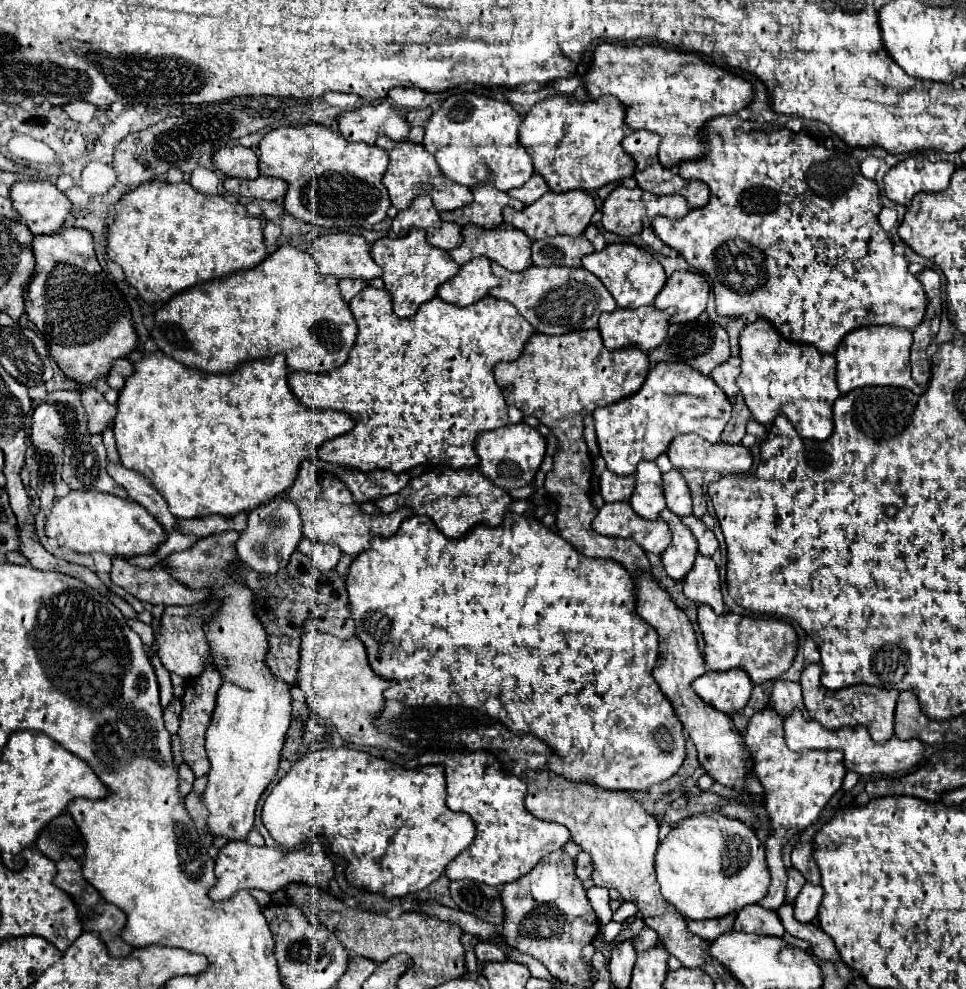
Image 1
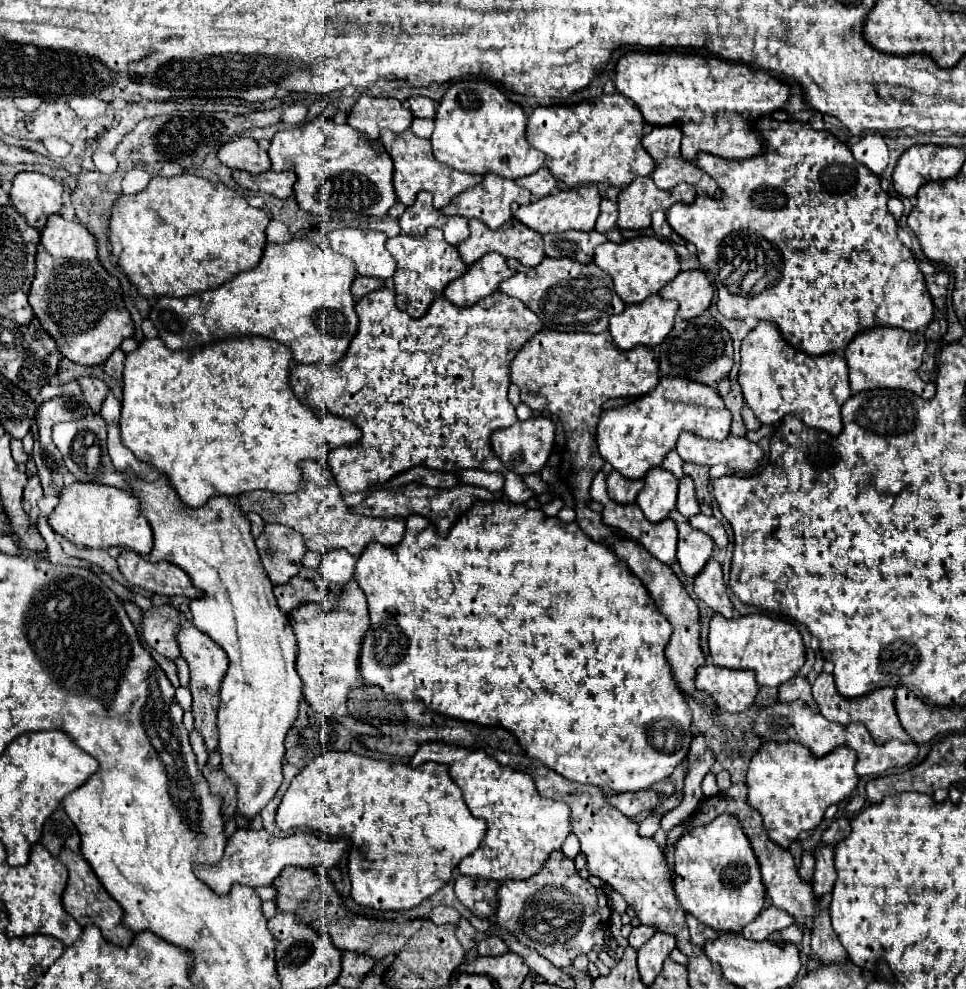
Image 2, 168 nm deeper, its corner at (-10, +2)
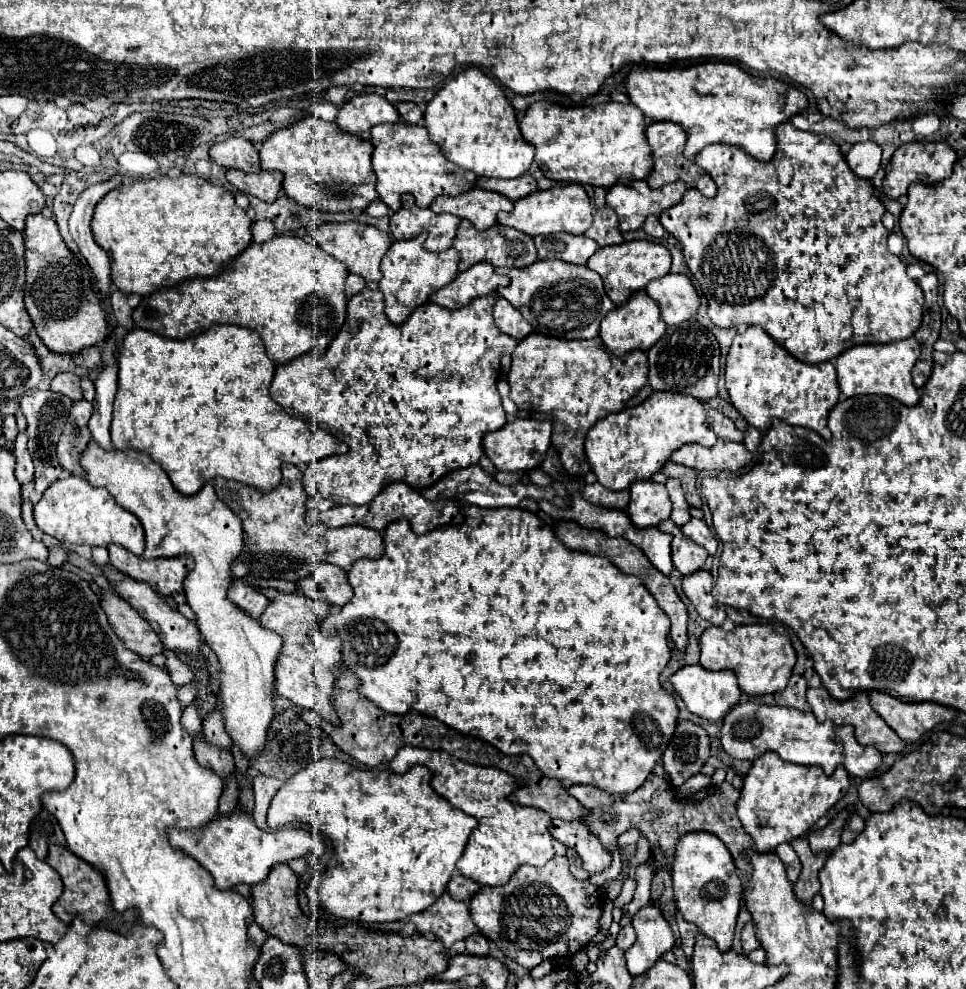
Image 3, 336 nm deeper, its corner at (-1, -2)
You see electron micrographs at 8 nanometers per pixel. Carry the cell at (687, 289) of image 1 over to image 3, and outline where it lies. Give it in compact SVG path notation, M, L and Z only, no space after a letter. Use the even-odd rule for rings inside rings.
M666 274L646 286L646 294L660 306L660 316L668 326L678 326L700 308L700 298L690 278L684 274Z

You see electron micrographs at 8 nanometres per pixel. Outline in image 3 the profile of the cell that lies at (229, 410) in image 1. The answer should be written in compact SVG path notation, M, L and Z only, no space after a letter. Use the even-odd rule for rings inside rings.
M212 326L210 330L198 334L198 336L192 336L192 338L184 338L184 340L170 340L170 338L160 338L148 330L132 330L128 332L128 336L124 338L122 342L122 350L120 350L120 374L118 374L118 394L116 394L116 400L114 400L114 414L112 414L112 444L118 448L118 450L142 450L146 454L152 456L154 462L160 464L160 468L168 474L168 478L172 480L174 488L182 494L196 494L200 490L200 486L216 476L224 476L228 480L236 480L236 482L242 482L242 484L248 484L248 486L256 486L260 490L272 490L276 488L276 484L280 484L280 464L282 462L288 462L288 464L294 464L298 468L306 468L308 464L320 460L320 458L326 458L326 456L336 456L336 454L344 454L346 452L346 444L338 442L334 436L328 436L326 432L312 432L310 426L304 422L304 420L298 420L298 418L292 418L288 416L268 394L268 388L270 388L270 382L274 378L274 362L266 356L266 348L264 348L264 342L262 338L250 330L250 328L242 328L242 326Z

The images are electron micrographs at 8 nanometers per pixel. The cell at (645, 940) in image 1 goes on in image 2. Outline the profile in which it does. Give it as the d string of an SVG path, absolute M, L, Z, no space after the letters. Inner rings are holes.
M639 924L639 926L635 926L633 930L631 930L631 934L629 934L629 946L631 948L641 948L653 934L657 932L657 926L645 926L645 924Z

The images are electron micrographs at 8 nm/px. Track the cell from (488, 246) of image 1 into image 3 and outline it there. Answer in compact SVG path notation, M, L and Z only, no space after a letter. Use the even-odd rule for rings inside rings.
M462 220L456 230L456 238L454 238L452 246L460 252L460 264L458 264L460 270L468 270L470 266L474 266L478 262L488 262L492 266L504 266L504 268L524 268L538 260L532 236L528 236L520 230L502 226L502 224L494 224L492 228L480 232L480 230L472 228L470 220Z

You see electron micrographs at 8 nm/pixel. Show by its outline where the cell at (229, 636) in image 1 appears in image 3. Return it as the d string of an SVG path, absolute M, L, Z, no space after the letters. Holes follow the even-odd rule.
M90 440L86 450L80 454L80 466L86 472L86 480L92 486L106 488L112 498L126 510L138 516L146 532L144 558L170 558L190 554L194 558L192 568L184 580L184 592L188 606L196 614L196 624L210 648L220 660L220 698L226 732L232 742L240 746L246 758L262 750L266 742L266 730L274 716L274 664L282 648L280 636L268 632L258 620L240 612L228 600L228 584L232 580L230 564L242 550L242 522L240 518L222 504L206 482L196 496L180 494L166 472L150 460L146 452L138 450L104 450Z

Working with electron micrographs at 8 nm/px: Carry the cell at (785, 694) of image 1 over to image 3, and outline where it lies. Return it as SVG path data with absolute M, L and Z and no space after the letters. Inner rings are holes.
M792 676L786 690L774 694L774 700L778 706L786 706L786 708L796 708L802 712L810 712L808 702L806 702L806 690L808 690L808 682L804 676Z

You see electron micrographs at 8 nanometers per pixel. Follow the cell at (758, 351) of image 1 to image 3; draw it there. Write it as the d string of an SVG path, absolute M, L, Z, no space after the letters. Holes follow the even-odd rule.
M748 326L744 332L736 334L728 350L724 378L732 406L750 426L764 430L770 418L780 418L792 426L816 430L826 440L830 438L826 418L840 400L836 368L832 362L804 364L774 342L760 326Z

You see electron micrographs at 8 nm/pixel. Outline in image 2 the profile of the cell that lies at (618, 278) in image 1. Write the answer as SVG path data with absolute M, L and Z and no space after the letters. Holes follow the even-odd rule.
M649 236L629 238L621 244L605 242L605 244L597 246L595 264L613 278L615 292L619 294L619 298L625 304L637 304L653 294L659 294L659 290L663 286L667 286L681 272L675 250L669 244L665 244L663 240L649 238Z

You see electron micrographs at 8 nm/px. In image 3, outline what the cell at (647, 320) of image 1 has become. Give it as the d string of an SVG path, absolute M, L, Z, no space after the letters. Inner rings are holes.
M640 290L640 292L634 292L624 304L608 312L608 316L600 324L600 338L612 354L622 356L632 350L648 350L652 344L660 340L664 330L666 330L666 324L660 320L660 308L656 308L656 304L648 300L648 294Z

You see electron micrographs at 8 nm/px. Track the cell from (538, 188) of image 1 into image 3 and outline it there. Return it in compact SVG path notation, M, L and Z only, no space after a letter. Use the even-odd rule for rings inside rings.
M524 174L524 176L518 176L516 180L488 180L488 178L478 178L478 188L484 188L484 190L492 190L492 192L498 192L506 198L510 198L512 202L536 192L536 180L530 176L530 174Z

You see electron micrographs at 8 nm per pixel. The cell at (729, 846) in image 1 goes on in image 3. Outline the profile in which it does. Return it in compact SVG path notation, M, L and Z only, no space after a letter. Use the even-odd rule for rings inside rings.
M690 832L680 838L676 846L676 858L672 864L672 880L674 880L674 900L682 916L696 924L702 934L716 940L720 952L728 952L732 948L736 918L740 912L740 892L742 880L736 874L736 866L728 848L718 836L710 832Z

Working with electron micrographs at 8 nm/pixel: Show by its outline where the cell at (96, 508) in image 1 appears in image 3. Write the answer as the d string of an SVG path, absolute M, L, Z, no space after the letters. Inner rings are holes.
M82 476L58 478L52 482L40 502L34 506L34 520L38 528L60 540L62 544L88 544L88 546L108 546L120 544L128 548L132 554L144 552L144 528L140 520L116 504L104 488L90 486Z

